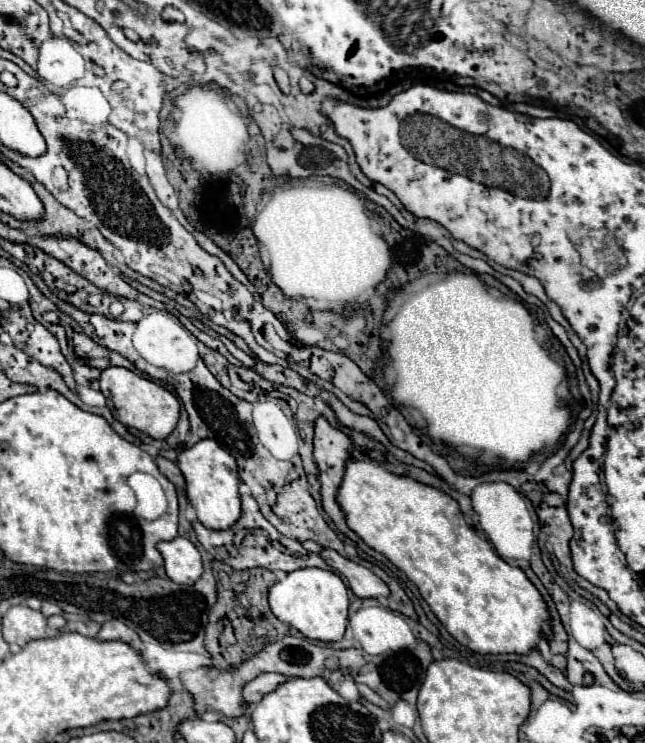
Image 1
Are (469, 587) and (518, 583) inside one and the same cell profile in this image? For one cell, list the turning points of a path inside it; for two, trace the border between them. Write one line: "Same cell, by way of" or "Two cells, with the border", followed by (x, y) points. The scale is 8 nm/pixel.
Same cell, by way of (511, 578)

